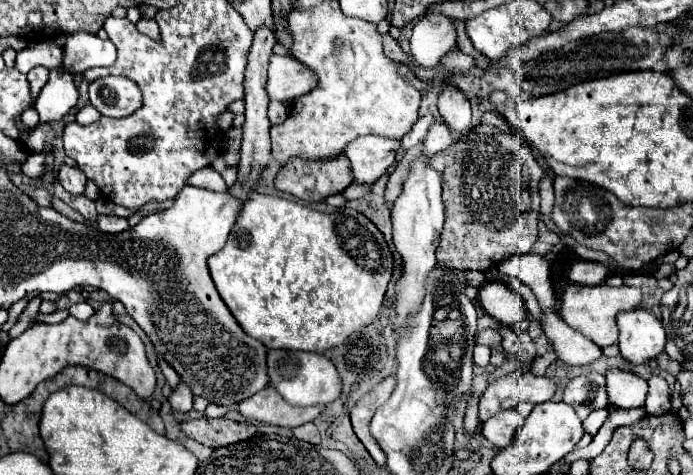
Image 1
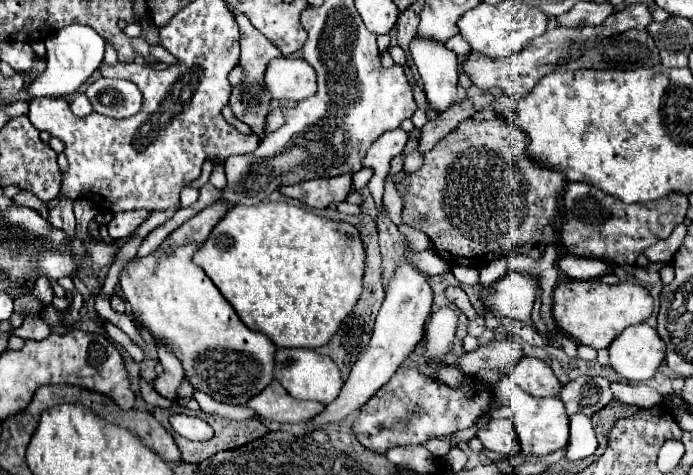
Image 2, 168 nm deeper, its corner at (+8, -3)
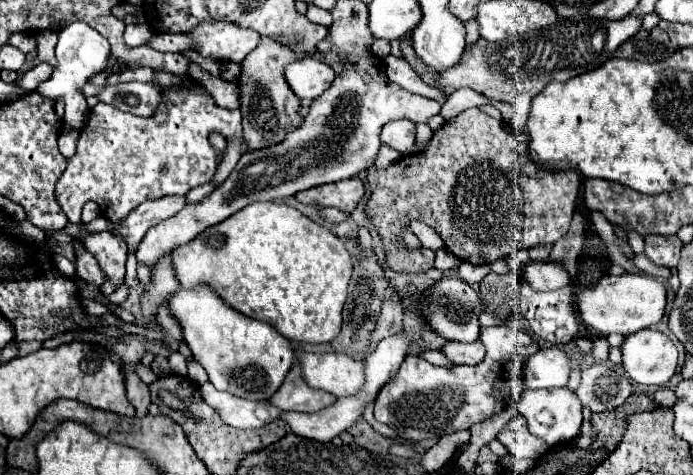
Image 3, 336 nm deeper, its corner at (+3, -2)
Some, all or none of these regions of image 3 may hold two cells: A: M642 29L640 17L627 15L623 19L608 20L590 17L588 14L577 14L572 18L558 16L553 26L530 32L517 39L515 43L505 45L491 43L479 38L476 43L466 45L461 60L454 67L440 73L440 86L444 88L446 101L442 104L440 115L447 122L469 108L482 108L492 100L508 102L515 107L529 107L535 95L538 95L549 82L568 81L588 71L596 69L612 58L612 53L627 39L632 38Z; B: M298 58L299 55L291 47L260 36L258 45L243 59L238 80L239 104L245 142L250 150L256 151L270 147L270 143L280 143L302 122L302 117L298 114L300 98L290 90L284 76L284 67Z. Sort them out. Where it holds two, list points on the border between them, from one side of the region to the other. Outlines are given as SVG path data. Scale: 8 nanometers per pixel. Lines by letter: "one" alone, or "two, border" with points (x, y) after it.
A: two, border (446, 96), (461, 87), (469, 87), (483, 94), (490, 101)
B: one

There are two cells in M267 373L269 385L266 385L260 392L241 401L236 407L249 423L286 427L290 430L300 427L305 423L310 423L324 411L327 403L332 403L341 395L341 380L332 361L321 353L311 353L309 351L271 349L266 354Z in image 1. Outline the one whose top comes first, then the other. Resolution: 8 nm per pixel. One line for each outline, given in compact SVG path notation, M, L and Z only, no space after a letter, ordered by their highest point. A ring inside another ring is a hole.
M271 349L266 354L269 385L292 406L306 407L332 403L341 395L341 380L332 361L321 353Z
M266 385L260 392L241 401L236 407L249 423L277 425L294 431L295 427L313 422L324 411L325 405L289 405L272 385Z

